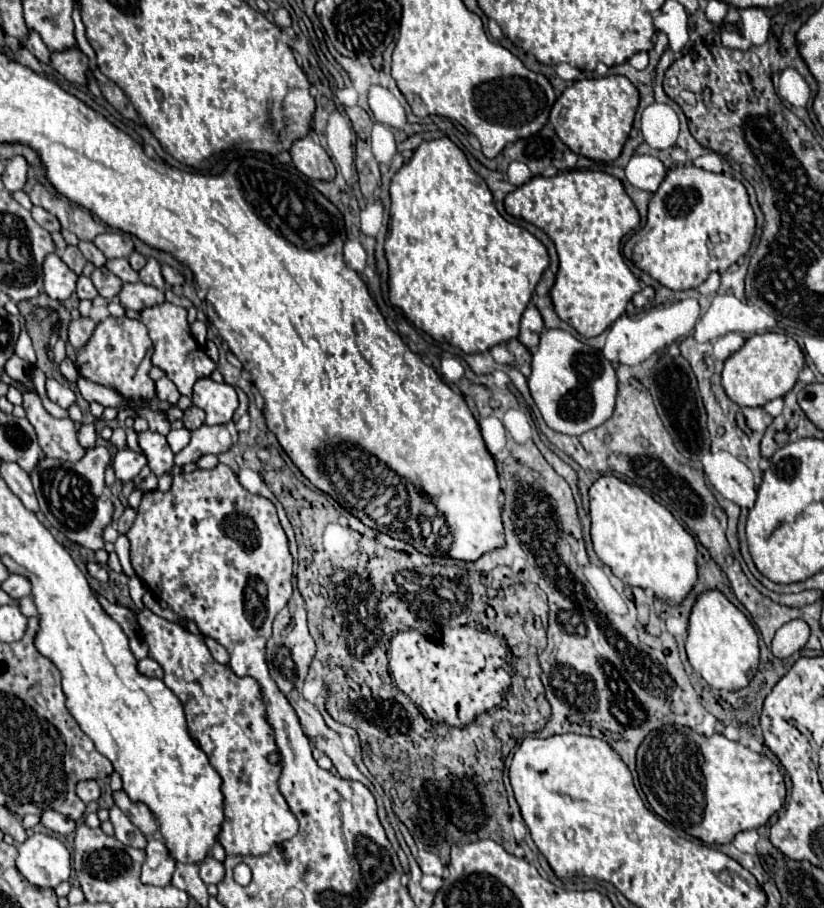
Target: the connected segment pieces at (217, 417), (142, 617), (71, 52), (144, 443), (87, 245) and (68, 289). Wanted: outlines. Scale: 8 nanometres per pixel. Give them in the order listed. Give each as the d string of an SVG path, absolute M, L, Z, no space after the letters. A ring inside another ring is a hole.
M202 377L194 383L192 403L206 411L206 425L222 425L232 419L238 407L238 397L232 385Z
M144 609L138 613L138 625L140 625L140 633L144 635L144 641L150 647L148 657L152 657L154 661L162 665L166 687L184 705L188 731L192 739L198 741L210 765L222 777L224 821L222 821L218 841L224 845L226 853L228 855L264 855L270 851L272 845L278 845L294 837L298 831L298 821L292 815L290 807L286 805L286 799L278 791L278 777L282 771L282 763L274 765L268 761L268 753L276 751L276 743L274 743L274 731L266 721L266 709L264 709L264 703L260 701L258 683L252 677L236 677L228 665L220 665L212 659L200 635L194 635L182 629L180 625L154 615L150 609Z
M64 49L64 51L58 51L50 55L50 65L60 73L64 75L68 81L74 81L74 83L86 83L86 69L90 69L90 61L88 57L78 49Z
M142 431L138 433L138 445L142 447L148 465L156 477L162 477L164 473L170 473L174 467L174 453L166 443L166 437L154 431Z
M78 241L78 249L80 249L82 255L84 255L88 261L92 261L96 267L104 267L106 257L104 257L104 253L102 253L94 243L90 243L90 241Z
M56 253L46 255L42 269L44 269L44 291L50 299L64 301L74 293L78 275L70 271Z

